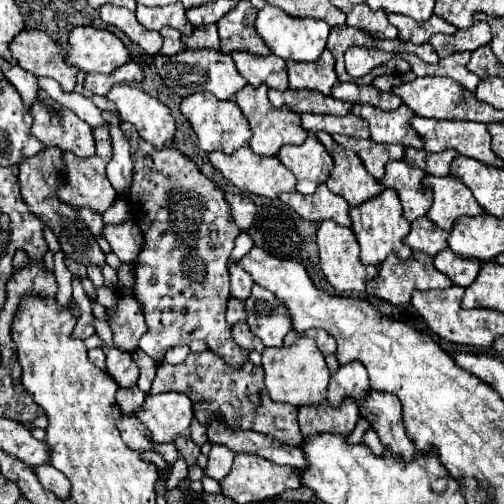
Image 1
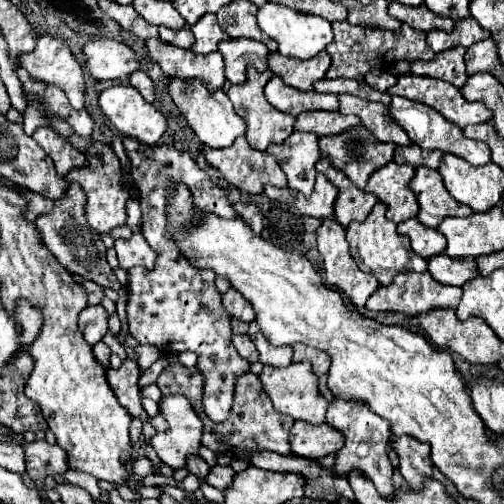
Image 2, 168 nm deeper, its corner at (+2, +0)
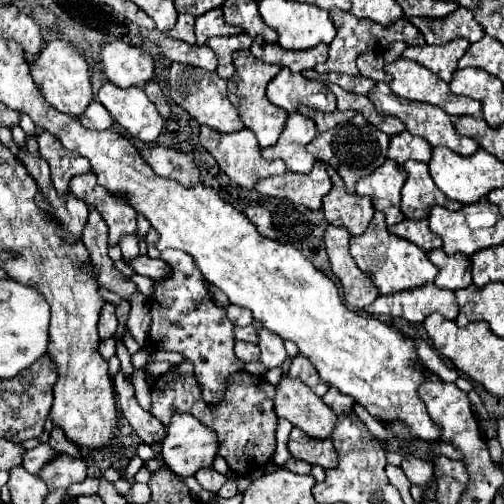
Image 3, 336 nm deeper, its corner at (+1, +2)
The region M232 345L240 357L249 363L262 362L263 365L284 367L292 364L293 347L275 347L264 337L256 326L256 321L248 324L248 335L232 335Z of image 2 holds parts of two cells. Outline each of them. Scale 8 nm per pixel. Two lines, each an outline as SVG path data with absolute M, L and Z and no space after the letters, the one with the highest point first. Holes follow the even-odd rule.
M256 321L248 324L248 335L259 351L259 362L262 362L263 365L284 367L292 364L293 347L286 345L272 346L264 337L263 332L259 330L259 327L256 326Z
M232 335L231 342L236 353L239 353L240 357L247 360L247 362L254 363L259 361L259 351L257 351L249 335Z

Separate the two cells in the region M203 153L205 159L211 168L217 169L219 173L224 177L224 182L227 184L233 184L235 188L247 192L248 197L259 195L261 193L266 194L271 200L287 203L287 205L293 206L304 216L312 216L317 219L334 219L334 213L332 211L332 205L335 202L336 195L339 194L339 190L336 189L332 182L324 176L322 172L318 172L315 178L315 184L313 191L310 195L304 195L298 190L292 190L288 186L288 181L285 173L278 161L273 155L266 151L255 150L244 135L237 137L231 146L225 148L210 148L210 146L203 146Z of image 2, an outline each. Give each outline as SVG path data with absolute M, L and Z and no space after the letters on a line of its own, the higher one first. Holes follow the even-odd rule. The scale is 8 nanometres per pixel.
M244 135L237 137L231 146L225 148L210 148L210 146L203 146L203 153L205 159L211 168L217 169L219 173L224 177L224 182L227 184L233 184L235 188L247 192L248 197L259 195L263 193L263 186L271 183L279 188L283 188L288 185L288 181L285 173L278 161L273 155L266 151L255 150Z
M318 172L310 195L292 190L288 185L279 188L271 183L263 186L263 193L271 200L284 202L295 207L304 216L312 216L312 218L317 219L334 219L332 205L336 195L339 194L339 190L332 182L329 182L322 172Z

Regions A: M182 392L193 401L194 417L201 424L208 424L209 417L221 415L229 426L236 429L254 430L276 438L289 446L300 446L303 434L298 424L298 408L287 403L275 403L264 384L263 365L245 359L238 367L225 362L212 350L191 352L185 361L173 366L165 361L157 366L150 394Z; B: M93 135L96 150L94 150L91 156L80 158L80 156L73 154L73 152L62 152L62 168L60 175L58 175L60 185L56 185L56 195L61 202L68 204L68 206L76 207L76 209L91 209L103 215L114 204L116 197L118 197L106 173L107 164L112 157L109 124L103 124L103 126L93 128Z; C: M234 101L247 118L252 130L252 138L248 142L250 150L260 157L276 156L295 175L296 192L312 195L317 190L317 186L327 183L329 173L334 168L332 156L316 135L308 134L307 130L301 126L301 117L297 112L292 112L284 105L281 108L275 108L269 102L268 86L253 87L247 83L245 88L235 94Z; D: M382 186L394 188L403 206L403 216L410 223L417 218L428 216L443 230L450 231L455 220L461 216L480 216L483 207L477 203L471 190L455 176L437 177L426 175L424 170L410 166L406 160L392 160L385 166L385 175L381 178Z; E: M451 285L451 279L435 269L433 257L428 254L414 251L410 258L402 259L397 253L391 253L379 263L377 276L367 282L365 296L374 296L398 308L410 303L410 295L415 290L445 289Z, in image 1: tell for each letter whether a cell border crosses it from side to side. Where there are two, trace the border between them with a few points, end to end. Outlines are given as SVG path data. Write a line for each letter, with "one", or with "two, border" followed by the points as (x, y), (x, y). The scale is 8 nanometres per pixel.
A: one
B: one
C: two, border (309, 134), (302, 143), (285, 144), (276, 155)
D: two, border (425, 174), (422, 181), (431, 192), (431, 201), (426, 215)
E: one

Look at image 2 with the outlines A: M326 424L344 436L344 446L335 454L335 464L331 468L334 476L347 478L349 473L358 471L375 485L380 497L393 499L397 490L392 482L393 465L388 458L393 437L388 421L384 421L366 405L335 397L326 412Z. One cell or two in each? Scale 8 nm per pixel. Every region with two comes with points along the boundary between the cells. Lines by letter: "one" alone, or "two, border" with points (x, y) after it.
A: one

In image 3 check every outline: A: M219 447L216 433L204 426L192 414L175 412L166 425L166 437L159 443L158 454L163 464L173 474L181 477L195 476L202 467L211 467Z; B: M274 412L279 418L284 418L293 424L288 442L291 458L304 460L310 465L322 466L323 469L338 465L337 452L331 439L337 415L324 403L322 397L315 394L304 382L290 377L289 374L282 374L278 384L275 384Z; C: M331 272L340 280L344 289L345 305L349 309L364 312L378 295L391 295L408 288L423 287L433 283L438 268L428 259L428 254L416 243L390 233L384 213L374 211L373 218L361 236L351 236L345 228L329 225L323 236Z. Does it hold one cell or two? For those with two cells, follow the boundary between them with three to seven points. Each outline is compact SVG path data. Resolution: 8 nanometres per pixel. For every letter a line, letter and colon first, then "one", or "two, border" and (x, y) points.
A: one
B: two, border (293, 427), (297, 426), (313, 438), (330, 439)
C: two, border (351, 236), (348, 240), (349, 253), (355, 264), (370, 278), (379, 294)

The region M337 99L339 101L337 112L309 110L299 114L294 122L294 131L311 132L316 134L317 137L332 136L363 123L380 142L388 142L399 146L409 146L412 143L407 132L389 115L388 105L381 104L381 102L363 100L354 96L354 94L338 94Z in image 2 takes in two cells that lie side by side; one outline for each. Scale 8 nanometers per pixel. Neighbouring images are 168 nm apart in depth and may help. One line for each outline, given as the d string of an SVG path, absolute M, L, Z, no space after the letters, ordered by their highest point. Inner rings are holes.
M338 94L339 113L355 115L361 119L368 130L380 142L388 142L399 146L409 146L412 142L407 132L391 118L388 113L388 105L381 102L363 100L354 94Z
M324 110L305 111L296 117L294 131L311 132L317 137L332 136L361 123L355 115L346 115Z

